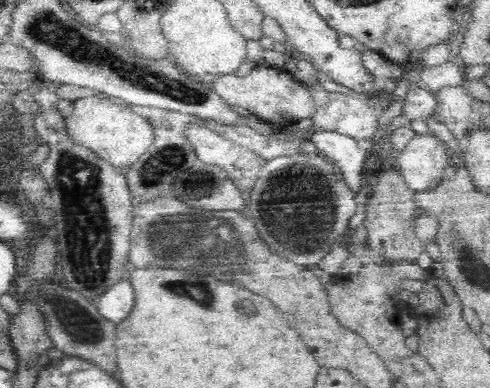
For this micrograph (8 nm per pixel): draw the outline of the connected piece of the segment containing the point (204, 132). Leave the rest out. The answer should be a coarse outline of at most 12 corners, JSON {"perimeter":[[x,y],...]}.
{"perimeter":[[197,124],[186,133],[202,164],[254,188],[260,157]]}

